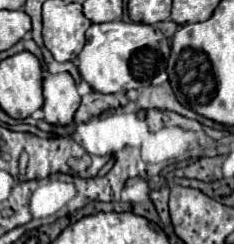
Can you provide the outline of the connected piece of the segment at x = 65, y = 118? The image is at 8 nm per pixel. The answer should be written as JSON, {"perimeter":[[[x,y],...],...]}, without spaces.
{"perimeter":[[[57,73],[43,81],[43,113],[45,121],[51,125],[65,127],[73,121],[75,111],[81,105],[81,95],[77,93],[75,81],[69,73]]]}

